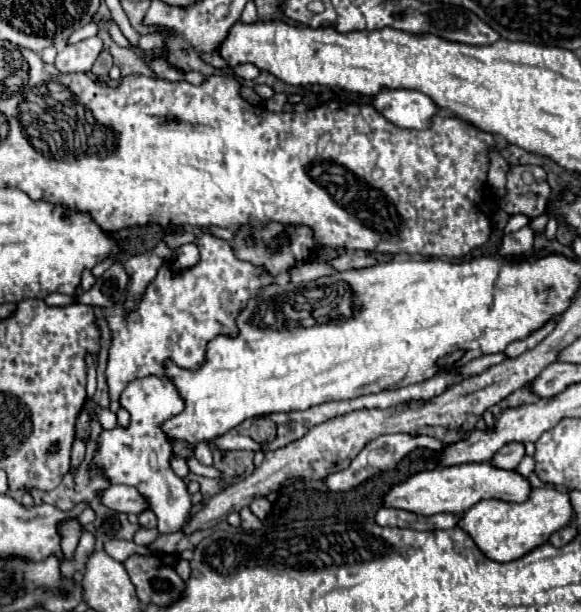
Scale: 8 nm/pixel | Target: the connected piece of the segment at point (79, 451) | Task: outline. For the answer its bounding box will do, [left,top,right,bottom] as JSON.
[71,437,85,469]

